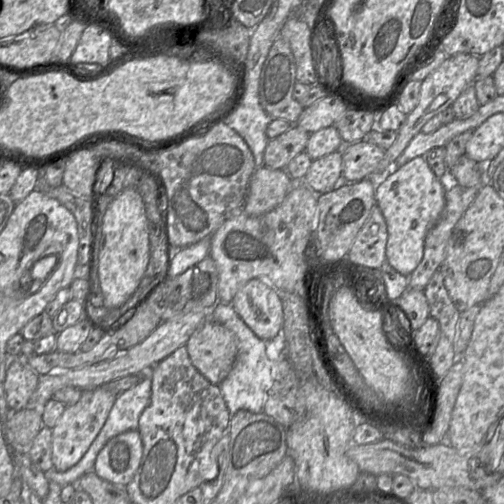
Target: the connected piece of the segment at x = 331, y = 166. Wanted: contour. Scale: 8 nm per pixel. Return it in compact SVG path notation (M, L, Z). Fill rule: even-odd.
M336 151L312 160L304 176L304 181L318 195L332 191L341 185L352 183L344 182L342 155Z

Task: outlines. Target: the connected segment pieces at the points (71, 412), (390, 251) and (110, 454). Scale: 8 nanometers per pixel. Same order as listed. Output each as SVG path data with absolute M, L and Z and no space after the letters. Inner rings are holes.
M102 387L82 390L80 400L74 405L66 405L63 414L52 428L52 463L54 469L63 472L76 465L87 452L115 403L117 395Z
M422 156L411 159L375 185L375 203L387 225L386 261L400 274L409 276L421 262L425 237L444 209L445 192L445 186Z
M138 430L111 438L98 453L93 472L112 484L126 486L134 477L143 455Z

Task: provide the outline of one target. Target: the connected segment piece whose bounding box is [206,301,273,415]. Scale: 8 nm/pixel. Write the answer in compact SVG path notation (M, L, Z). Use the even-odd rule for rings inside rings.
M220 301L210 310L206 321L219 323L232 331L238 341L238 352L233 368L219 384L222 396L231 415L239 410L251 413L262 413L267 393L272 387L273 378L270 371L270 360L266 355L266 342L260 339L239 317L231 304Z

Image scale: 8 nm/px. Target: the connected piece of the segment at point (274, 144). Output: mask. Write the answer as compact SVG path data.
M298 125L269 139L264 151L264 165L271 169L285 169L291 159L305 151L309 133Z

